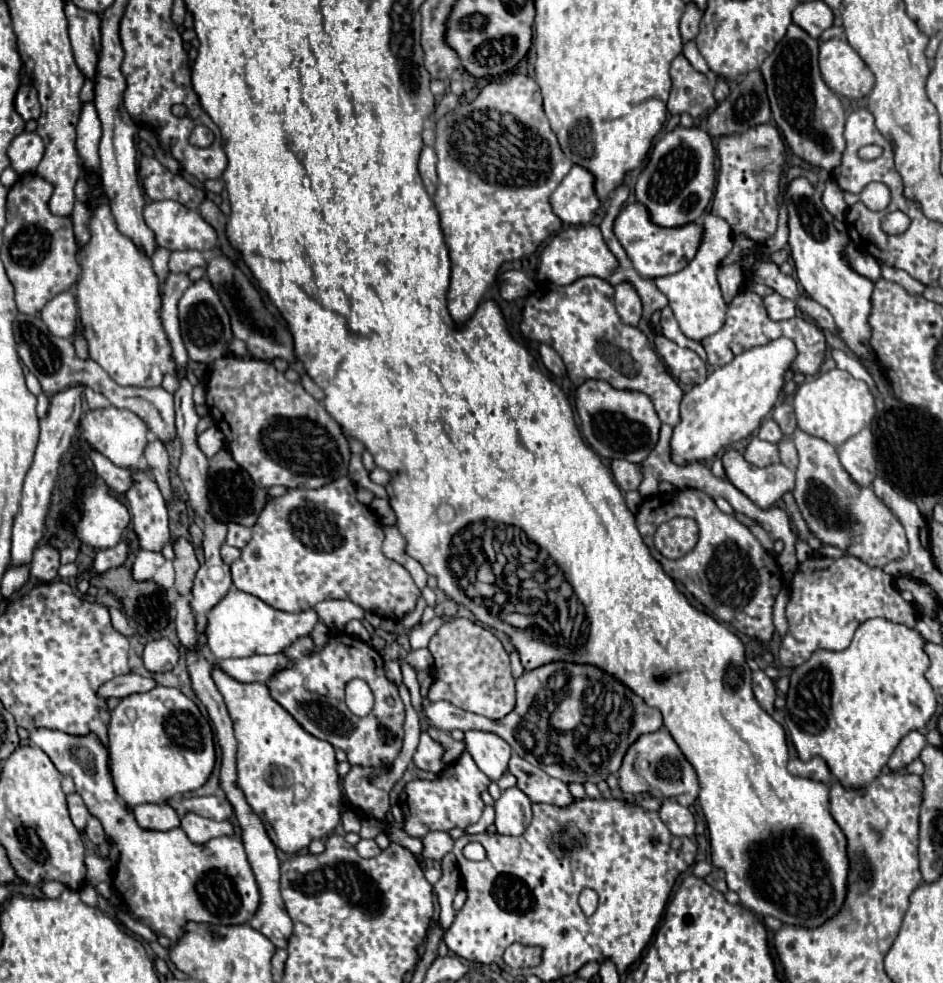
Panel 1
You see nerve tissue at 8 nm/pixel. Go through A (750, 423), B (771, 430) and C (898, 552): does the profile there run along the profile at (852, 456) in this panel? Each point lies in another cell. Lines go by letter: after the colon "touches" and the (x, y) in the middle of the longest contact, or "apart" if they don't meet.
A: apart
B: apart
C: touches (847, 472)

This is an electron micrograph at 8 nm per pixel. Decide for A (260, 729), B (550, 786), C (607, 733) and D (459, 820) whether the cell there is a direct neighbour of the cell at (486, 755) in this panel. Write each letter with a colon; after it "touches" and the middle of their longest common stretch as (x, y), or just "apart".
A: apart
B: touches (507, 762)
C: touches (493, 733)
D: touches (477, 765)

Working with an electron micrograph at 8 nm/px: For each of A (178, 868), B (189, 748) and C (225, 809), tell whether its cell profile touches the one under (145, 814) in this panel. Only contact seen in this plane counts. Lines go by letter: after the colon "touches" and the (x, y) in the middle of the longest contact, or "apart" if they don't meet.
A: touches (150, 829)
B: touches (150, 802)
C: touches (174, 809)

